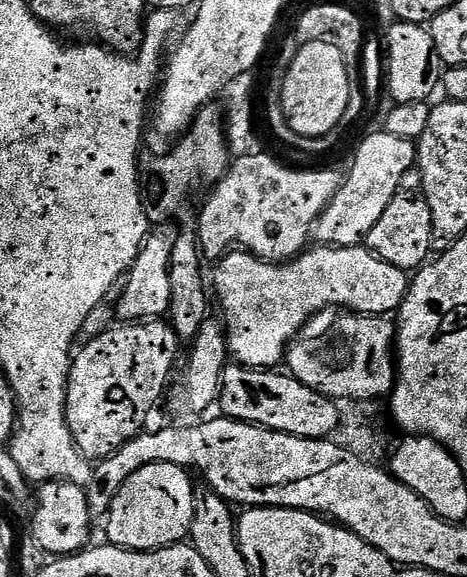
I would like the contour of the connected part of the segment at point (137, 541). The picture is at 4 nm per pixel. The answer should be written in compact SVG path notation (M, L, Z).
M156 463L139 469L119 489L119 493L109 506L107 518L104 520L105 531L109 534L108 542L114 547L122 547L128 551L158 551L164 547L173 547L188 536L189 526L193 523L193 483L189 480L190 472L174 463Z

